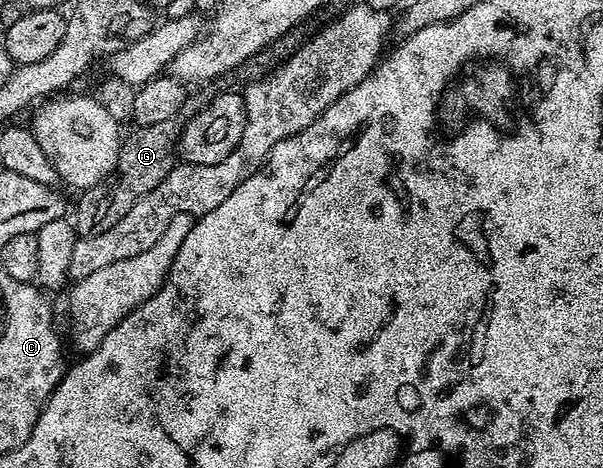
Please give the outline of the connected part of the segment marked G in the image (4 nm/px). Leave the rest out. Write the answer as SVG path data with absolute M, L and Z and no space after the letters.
M211 88L201 89L204 89L201 93L189 92L186 103L182 103L182 111L174 119L165 119L163 123L150 123L133 128L133 133L129 137L127 134L121 140L108 205L95 205L97 194L92 191L84 191L77 196L80 198L76 201L74 224L79 236L93 237L114 227L114 223L118 223L118 219L122 219L122 215L126 215L126 211L130 211L130 207L134 207L134 203L138 203L138 199L142 199L142 195L150 195L150 191L154 191L154 187L158 187L158 183L162 183L162 179L166 179L166 175L170 175L170 171L176 168L178 146L184 124L194 115L198 115L198 111L207 107L214 96L213 90L208 90Z

